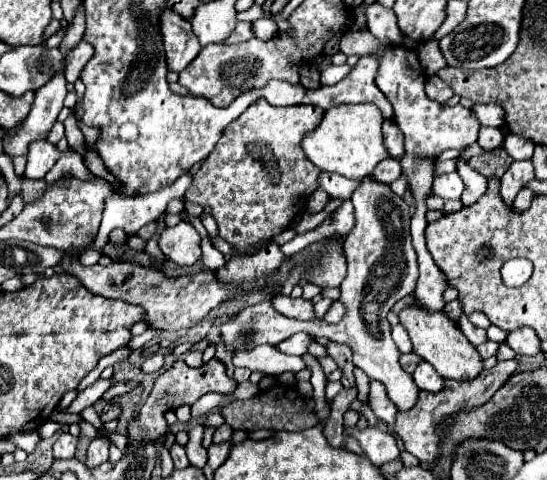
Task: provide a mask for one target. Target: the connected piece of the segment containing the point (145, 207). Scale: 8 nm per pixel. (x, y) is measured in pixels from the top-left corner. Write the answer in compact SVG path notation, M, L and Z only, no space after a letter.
M187 172L179 176L175 183L161 189L161 191L155 191L155 193L149 193L149 195L143 195L143 197L107 197L107 205L105 205L105 211L103 211L103 221L101 221L101 227L99 227L99 233L97 233L97 239L93 241L93 247L89 247L85 253L80 256L80 261L83 265L91 266L95 263L99 263L99 259L103 257L101 249L107 245L107 237L109 233L115 229L115 227L121 227L125 231L135 231L147 223L153 223L163 211L165 207L172 199L183 199L185 192L190 187L192 181L192 175Z

